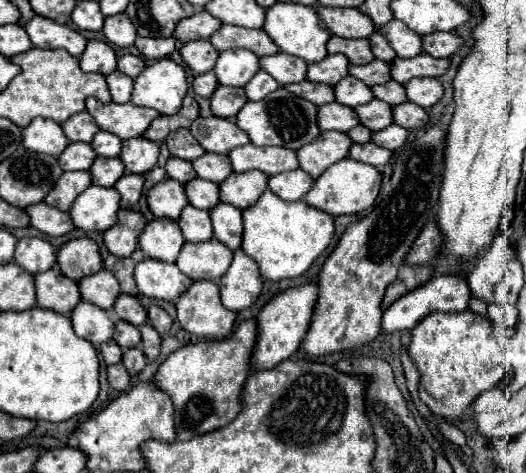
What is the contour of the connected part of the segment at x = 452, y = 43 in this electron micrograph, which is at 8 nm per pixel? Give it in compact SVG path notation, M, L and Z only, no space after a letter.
M434 32L426 34L422 38L424 52L428 52L434 58L450 58L454 52L458 52L464 44L464 40L456 32Z

